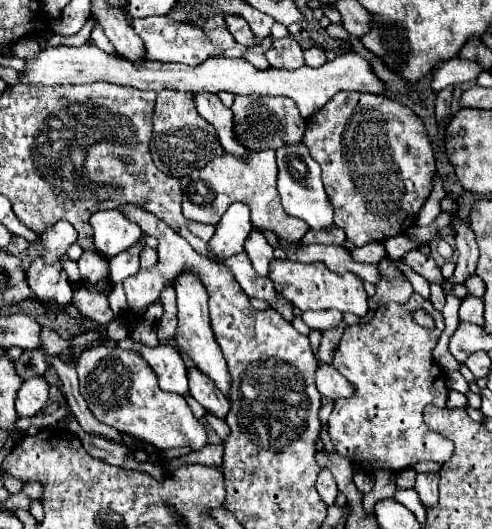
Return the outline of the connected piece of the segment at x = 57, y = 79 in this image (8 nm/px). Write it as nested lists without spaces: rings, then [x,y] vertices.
[[[83,45],[83,47],[47,47],[39,53],[35,61],[27,61],[27,69],[21,73],[23,85],[65,85],[65,83],[95,83],[95,81],[107,81],[115,85],[127,85],[141,91],[163,91],[163,89],[175,89],[185,93],[219,93],[229,91],[233,95],[285,95],[295,99],[301,115],[309,119],[313,113],[317,113],[335,93],[339,91],[361,91],[361,93],[375,93],[385,95],[387,85],[375,75],[373,67],[367,59],[363,59],[359,53],[343,53],[335,57],[333,61],[327,61],[323,67],[313,69],[303,65],[295,71],[259,71],[245,59],[231,59],[231,57],[213,57],[207,59],[203,65],[189,67],[189,65],[175,65],[175,63],[161,63],[161,61],[147,61],[141,63],[127,61],[125,57],[119,57],[119,53],[105,53],[97,45]]]

